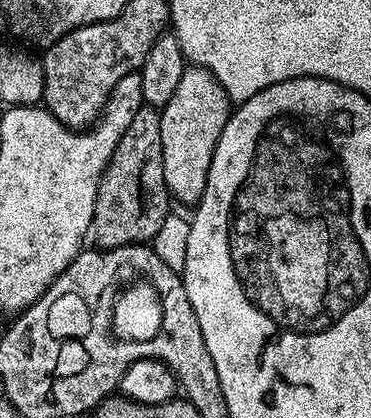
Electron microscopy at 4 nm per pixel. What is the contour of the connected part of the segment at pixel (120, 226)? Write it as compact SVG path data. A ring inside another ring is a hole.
M146 103L139 108L129 127L119 134L117 147L99 176L89 237L100 249L151 243L172 212L173 198L165 183L159 115L160 110Z

